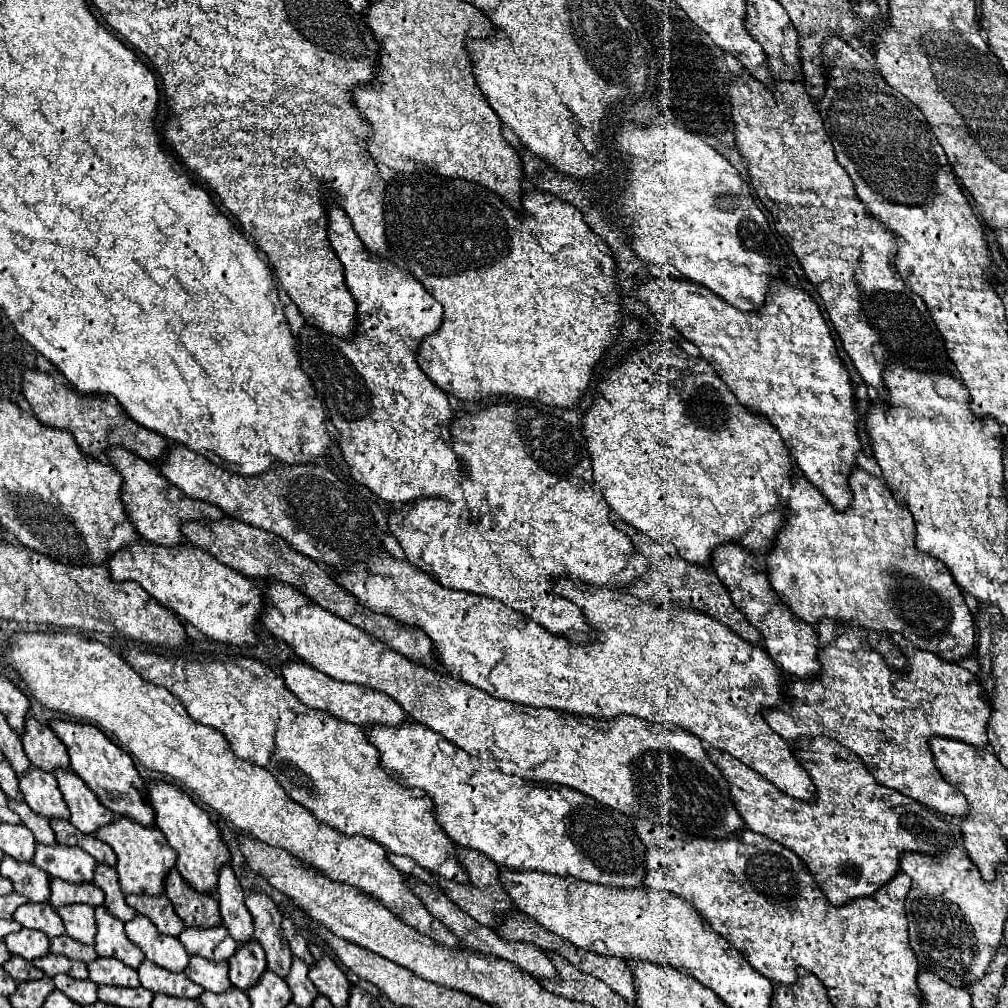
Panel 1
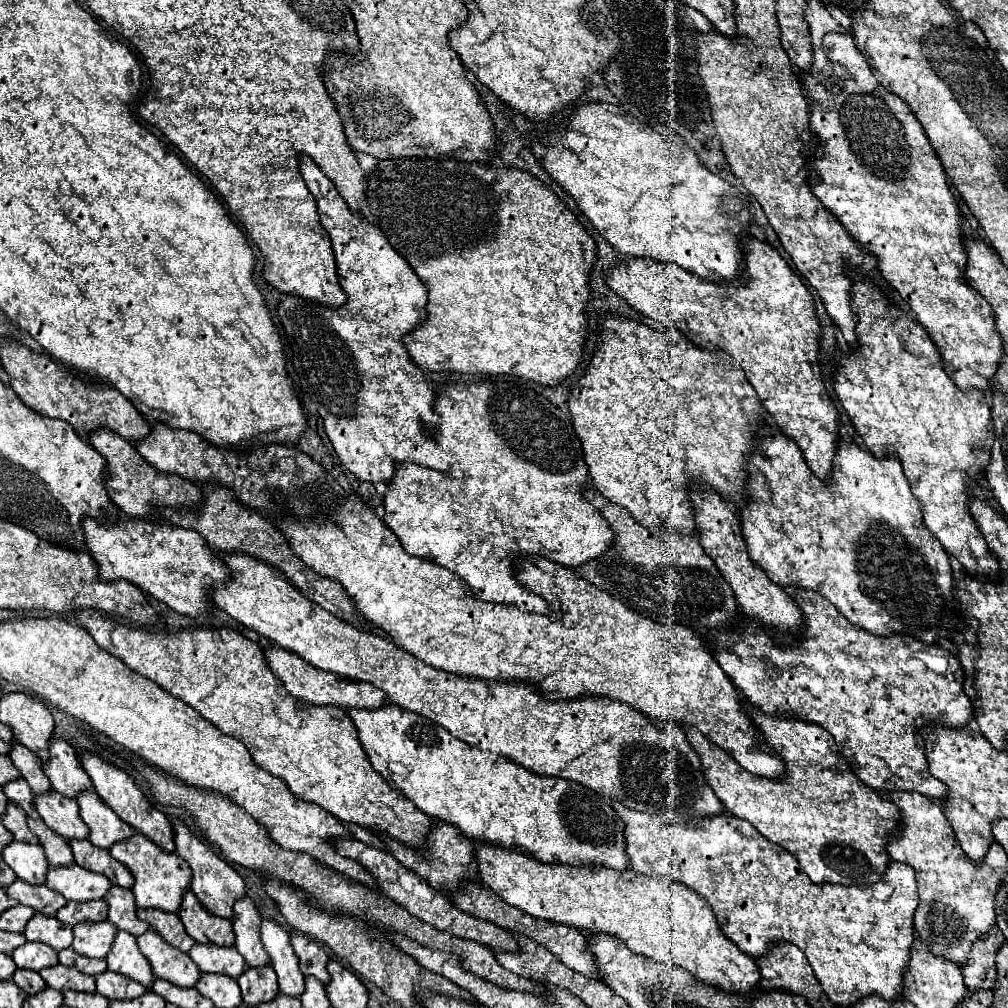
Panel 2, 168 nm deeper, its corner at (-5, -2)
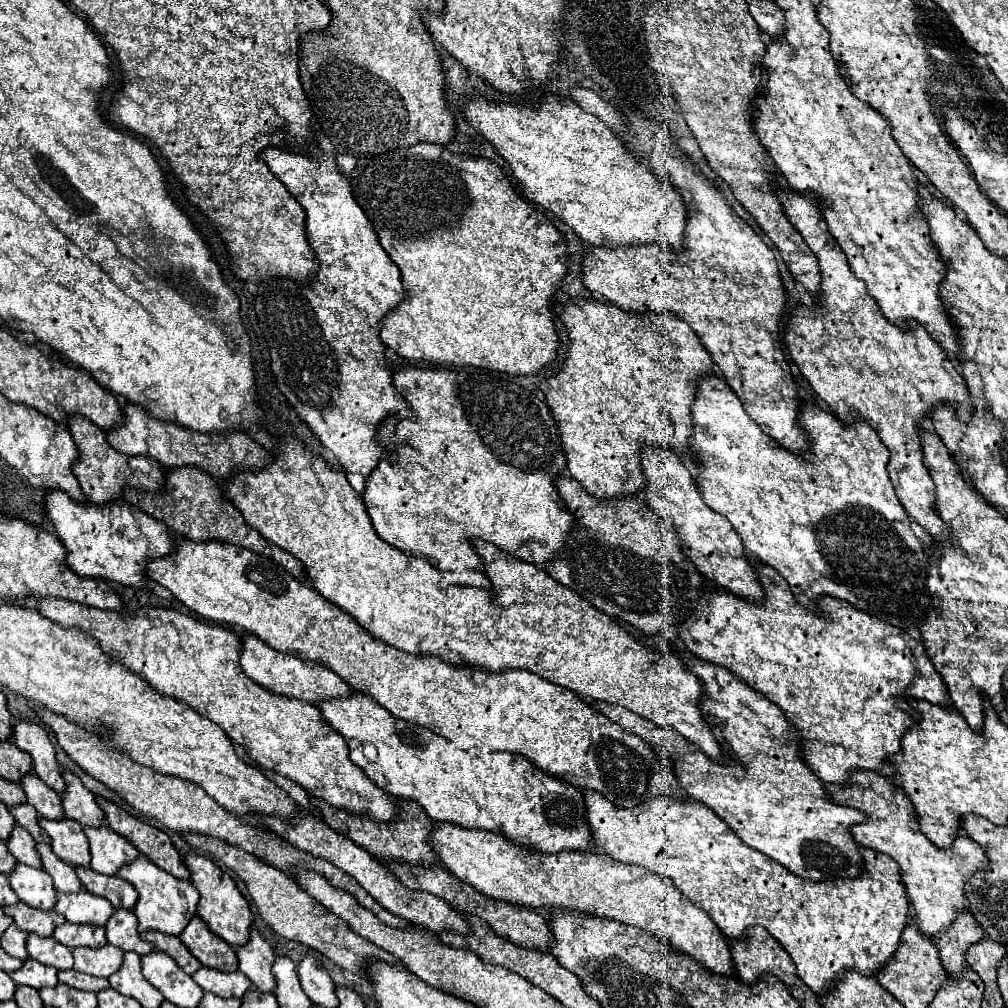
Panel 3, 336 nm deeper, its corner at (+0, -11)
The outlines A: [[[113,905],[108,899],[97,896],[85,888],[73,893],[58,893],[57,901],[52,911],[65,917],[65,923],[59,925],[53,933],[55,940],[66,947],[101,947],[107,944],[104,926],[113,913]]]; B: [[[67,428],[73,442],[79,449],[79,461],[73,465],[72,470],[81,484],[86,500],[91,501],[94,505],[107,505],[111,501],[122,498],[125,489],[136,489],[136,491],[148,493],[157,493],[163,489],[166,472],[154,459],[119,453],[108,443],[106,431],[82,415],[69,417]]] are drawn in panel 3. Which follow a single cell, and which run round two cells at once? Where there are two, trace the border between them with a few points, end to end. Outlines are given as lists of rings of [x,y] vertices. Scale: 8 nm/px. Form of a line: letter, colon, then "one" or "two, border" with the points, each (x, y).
A: two, border (66, 921), (85, 923), (103, 926)
B: one

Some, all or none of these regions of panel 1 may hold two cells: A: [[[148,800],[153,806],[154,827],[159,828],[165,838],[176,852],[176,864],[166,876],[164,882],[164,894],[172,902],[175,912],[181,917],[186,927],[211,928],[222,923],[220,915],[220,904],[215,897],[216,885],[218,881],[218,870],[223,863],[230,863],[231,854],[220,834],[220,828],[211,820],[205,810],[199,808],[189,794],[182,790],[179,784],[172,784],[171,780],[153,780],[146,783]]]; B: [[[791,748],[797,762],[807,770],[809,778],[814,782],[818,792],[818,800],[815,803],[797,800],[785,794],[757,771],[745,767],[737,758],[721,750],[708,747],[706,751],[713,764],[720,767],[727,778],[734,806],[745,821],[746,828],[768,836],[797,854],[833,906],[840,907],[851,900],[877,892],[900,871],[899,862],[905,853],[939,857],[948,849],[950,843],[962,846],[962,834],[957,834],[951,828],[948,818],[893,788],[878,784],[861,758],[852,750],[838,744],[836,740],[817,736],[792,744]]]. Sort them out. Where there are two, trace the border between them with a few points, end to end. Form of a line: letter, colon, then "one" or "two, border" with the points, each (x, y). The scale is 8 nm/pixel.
A: two, border (174, 867), (194, 889), (214, 893)
B: one

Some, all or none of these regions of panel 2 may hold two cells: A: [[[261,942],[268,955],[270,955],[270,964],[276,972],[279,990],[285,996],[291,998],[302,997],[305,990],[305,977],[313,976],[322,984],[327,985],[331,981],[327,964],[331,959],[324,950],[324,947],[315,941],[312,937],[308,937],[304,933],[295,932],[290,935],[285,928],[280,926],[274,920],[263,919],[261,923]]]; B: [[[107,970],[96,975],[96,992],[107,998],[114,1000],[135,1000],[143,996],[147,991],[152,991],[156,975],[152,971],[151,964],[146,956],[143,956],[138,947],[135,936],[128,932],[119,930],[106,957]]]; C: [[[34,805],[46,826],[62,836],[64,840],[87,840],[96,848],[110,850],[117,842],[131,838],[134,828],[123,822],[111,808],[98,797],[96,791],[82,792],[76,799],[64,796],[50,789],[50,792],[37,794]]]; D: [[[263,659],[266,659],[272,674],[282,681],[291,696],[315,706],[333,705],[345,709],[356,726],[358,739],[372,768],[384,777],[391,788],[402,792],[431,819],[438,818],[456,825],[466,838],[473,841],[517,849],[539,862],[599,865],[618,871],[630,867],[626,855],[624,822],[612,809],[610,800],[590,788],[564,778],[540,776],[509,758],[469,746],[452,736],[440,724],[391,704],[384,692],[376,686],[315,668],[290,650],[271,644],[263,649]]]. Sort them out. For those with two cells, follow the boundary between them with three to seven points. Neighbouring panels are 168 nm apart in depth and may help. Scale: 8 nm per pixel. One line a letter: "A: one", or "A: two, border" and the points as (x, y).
A: two, border (291, 935), (291, 946), (297, 955), (299, 969), (305, 976)
B: two, border (107, 968), (109, 971), (121, 973), (137, 981), (147, 990)
C: two, border (75, 799), (80, 819), (89, 829), (88, 838)
D: two, border (387, 701), (379, 707), (351, 707), (345, 709)

